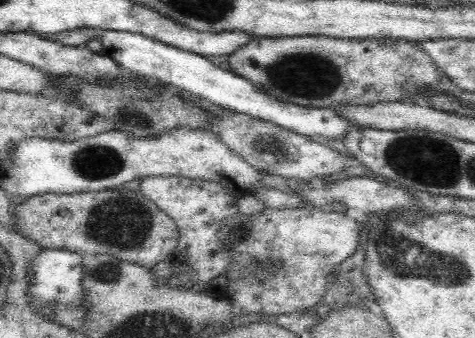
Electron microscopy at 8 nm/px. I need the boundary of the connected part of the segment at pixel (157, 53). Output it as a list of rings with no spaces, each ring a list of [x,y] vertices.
[[[105,31],[100,34],[103,37],[103,53],[110,55],[116,63],[132,71],[137,76],[146,79],[158,79],[176,90],[184,91],[194,97],[206,99],[218,106],[236,111],[240,114],[259,118],[260,120],[274,123],[289,131],[319,139],[325,142],[344,138],[354,128],[364,127],[358,123],[338,115],[331,108],[306,108],[299,104],[280,102],[274,96],[260,91],[250,80],[238,74],[230,73],[212,62],[206,57],[183,51],[169,44],[152,40],[140,33]]]

